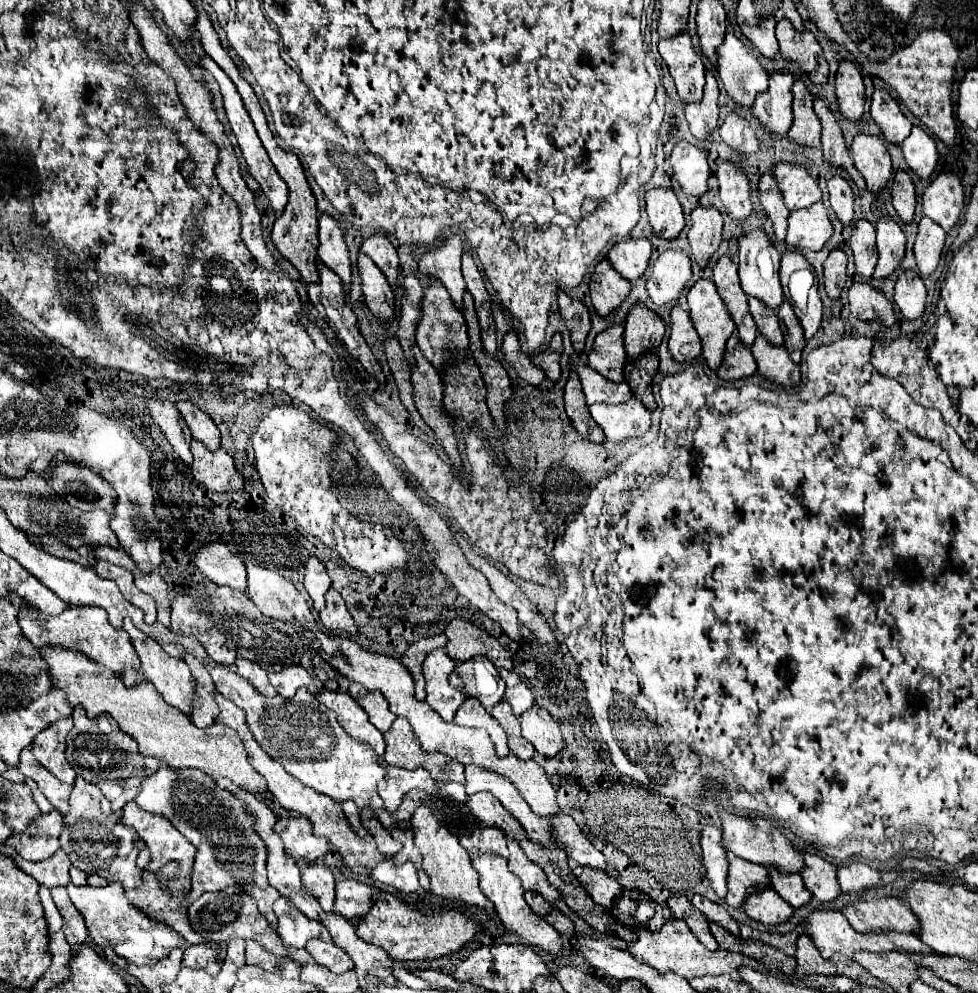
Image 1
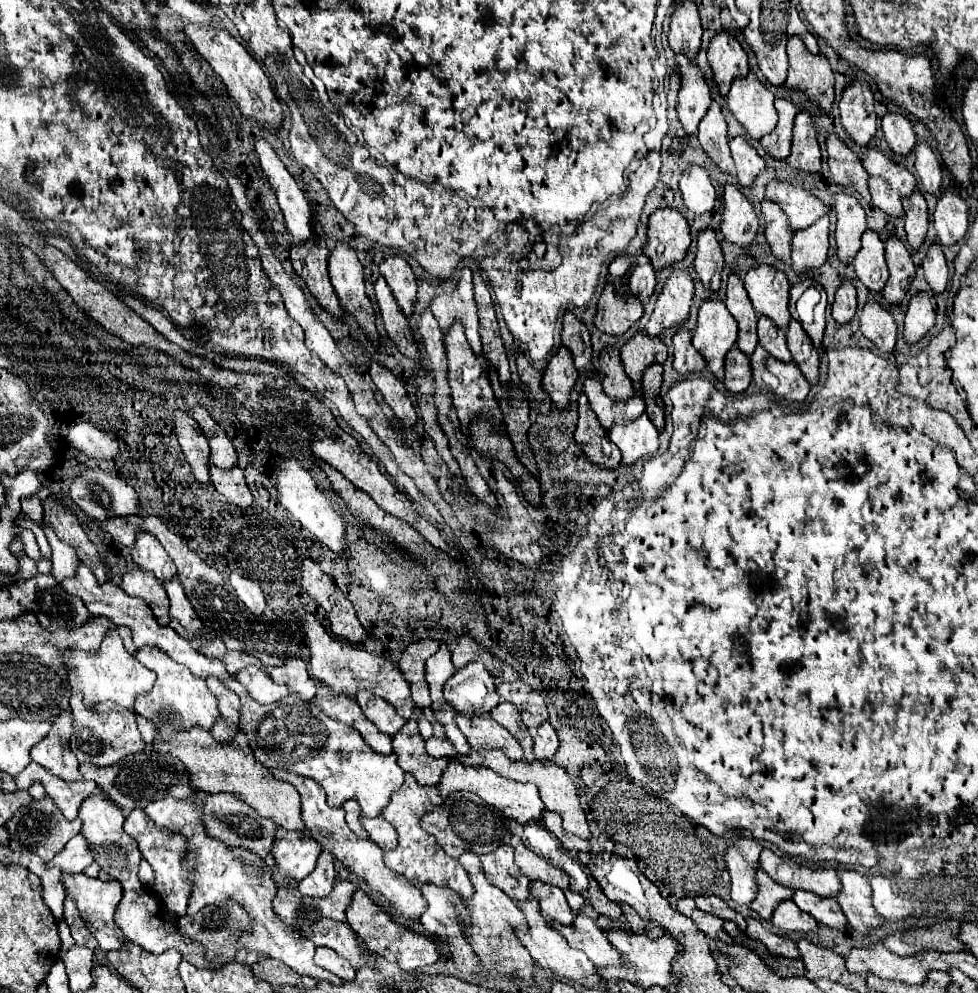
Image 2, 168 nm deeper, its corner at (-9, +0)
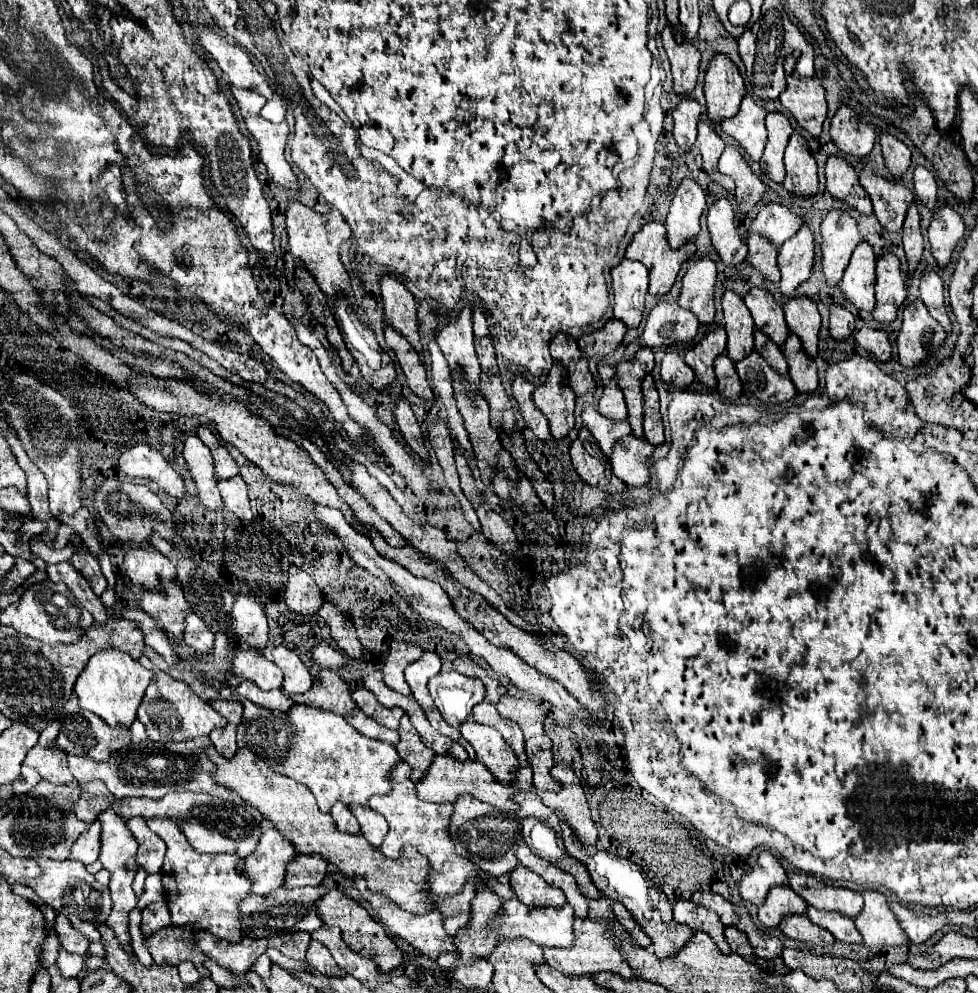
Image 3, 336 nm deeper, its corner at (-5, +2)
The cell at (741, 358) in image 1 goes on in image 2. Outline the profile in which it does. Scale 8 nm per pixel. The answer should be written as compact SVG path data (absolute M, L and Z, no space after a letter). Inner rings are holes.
M732 347L726 355L726 377L724 385L732 393L742 393L752 383L752 369L750 357L744 355L738 347Z

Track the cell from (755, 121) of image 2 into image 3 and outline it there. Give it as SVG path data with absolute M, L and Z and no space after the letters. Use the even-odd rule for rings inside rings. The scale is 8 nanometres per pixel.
M750 95L742 99L740 111L732 119L722 119L722 131L738 141L738 145L750 155L752 161L760 161L764 145L766 145L766 127L764 127L766 111L758 105Z

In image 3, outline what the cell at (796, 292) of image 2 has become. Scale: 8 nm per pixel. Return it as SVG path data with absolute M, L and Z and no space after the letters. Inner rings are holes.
M798 297L786 303L784 313L788 331L798 335L806 355L816 357L818 329L820 329L820 313L816 309L816 303L808 297Z

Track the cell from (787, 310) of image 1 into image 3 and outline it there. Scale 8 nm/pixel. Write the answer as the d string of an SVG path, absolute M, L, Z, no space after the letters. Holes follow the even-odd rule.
M790 335L782 345L782 353L788 361L788 377L792 379L798 393L812 393L818 387L816 363L804 353L796 335Z

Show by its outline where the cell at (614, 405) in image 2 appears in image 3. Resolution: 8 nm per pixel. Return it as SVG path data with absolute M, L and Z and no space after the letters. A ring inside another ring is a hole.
M594 407L584 409L582 425L592 433L592 437L596 439L598 447L606 457L612 455L612 449L616 447L616 441L620 441L620 437L630 435L628 421L610 421L602 417Z

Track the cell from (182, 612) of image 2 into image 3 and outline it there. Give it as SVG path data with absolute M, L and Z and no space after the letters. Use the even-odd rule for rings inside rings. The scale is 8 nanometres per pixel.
M188 613L184 643L188 647L192 647L196 653L212 653L214 651L214 633L198 615Z

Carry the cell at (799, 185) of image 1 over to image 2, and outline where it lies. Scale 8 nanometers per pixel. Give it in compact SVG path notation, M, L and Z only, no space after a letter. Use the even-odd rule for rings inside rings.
M772 179L768 183L766 199L778 203L784 209L792 231L812 225L816 219L820 219L828 211L828 207L810 191L782 179Z

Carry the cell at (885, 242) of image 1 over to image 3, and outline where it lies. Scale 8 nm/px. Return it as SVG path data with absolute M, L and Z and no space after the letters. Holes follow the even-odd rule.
M886 253L876 263L876 309L872 311L874 321L892 323L896 319L898 307L906 299L904 273L900 271L900 261L896 255Z

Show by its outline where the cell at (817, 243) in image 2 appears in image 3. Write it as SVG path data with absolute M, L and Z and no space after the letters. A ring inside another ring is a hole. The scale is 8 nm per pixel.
M802 225L796 237L790 237L778 251L778 269L782 273L780 293L792 295L798 285L802 285L814 265L814 235Z

